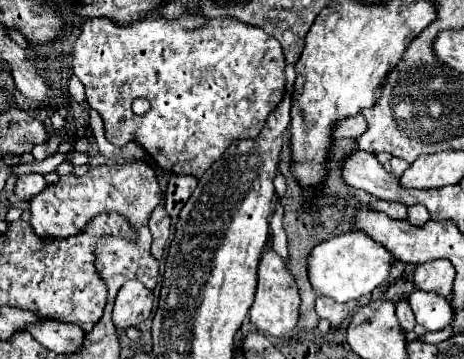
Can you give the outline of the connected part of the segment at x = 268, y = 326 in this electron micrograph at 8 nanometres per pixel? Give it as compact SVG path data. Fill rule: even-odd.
M267 249L261 255L257 275L259 275L257 291L255 291L255 301L249 309L249 319L259 331L263 331L267 335L273 335L273 337L287 335L299 321L299 303L301 301L299 301L297 283L295 283L293 275L289 273L285 261L273 249Z

